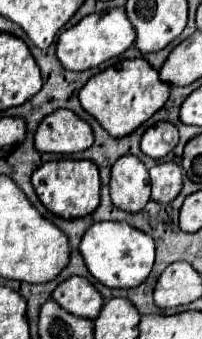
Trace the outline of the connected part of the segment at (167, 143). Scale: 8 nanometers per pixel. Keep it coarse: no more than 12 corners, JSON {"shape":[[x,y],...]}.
{"shape":[[170,122],[150,126],[140,148],[150,158],[164,158],[178,144]]}

